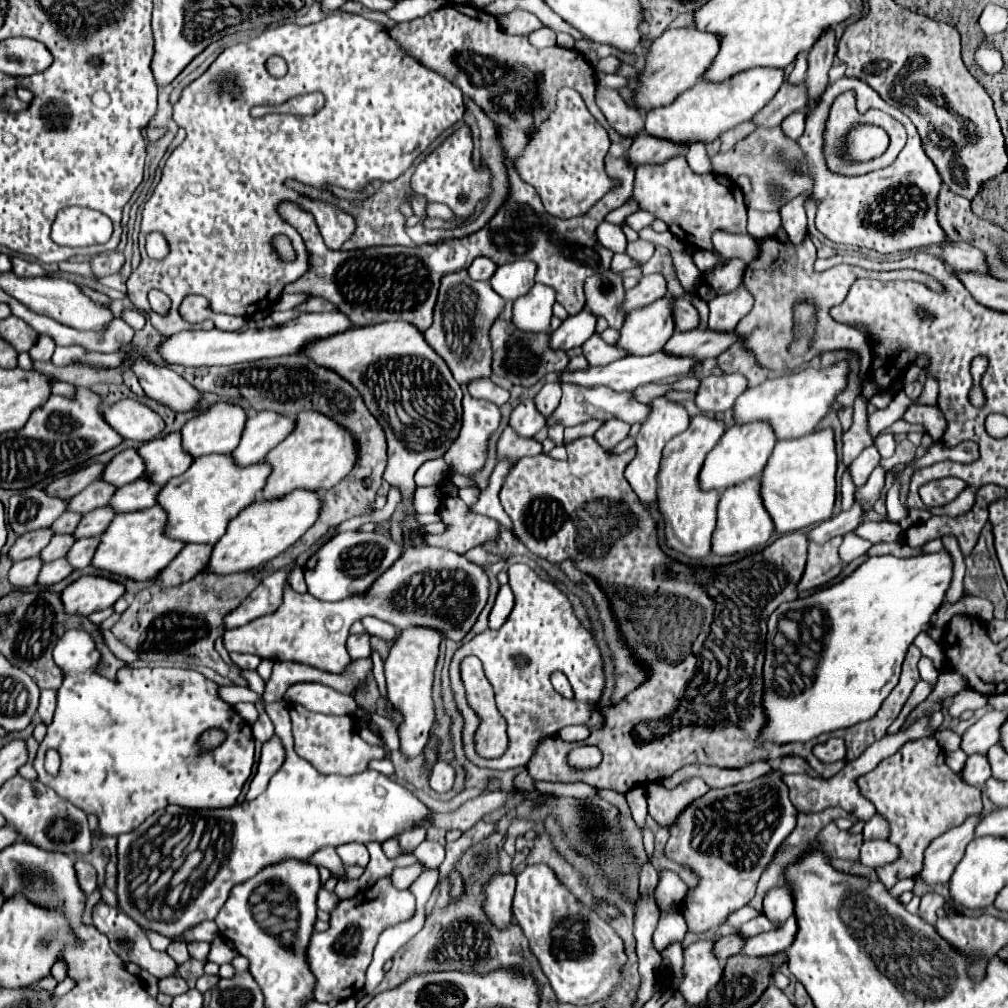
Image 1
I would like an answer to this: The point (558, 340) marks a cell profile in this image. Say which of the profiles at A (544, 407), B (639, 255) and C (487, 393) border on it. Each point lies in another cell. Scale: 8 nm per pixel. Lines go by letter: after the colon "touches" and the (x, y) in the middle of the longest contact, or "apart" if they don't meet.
A: apart
B: apart
C: apart

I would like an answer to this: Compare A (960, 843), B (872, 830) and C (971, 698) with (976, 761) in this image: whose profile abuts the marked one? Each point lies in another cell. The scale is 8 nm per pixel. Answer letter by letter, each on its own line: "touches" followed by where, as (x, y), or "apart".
A: apart
B: apart
C: apart

